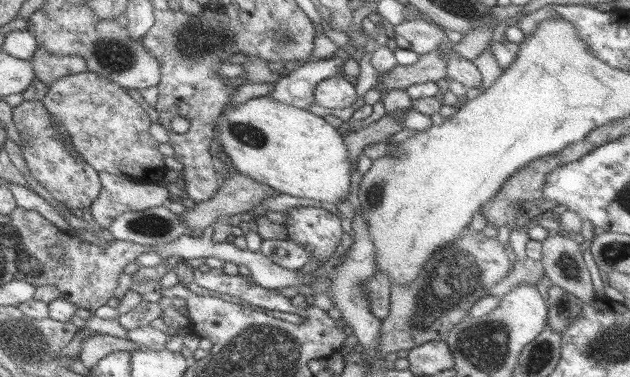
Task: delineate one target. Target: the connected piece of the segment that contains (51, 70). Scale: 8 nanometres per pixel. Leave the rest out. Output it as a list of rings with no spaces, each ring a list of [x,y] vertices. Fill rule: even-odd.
[[[36,46],[34,56],[30,59],[35,78],[48,87],[51,83],[65,77],[87,71],[86,59],[80,55],[53,55],[43,46]]]

